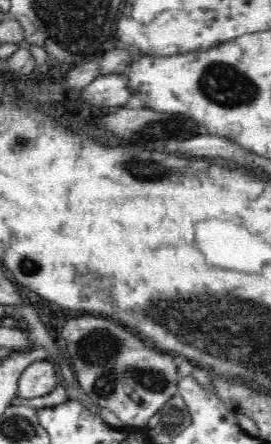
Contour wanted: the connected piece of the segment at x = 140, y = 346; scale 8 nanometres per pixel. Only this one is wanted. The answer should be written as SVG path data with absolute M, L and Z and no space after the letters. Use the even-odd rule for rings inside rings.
M81 315L65 325L61 331L61 339L68 344L69 359L72 363L72 371L76 371L77 387L80 387L88 395L92 403L98 403L101 407L113 411L127 427L147 428L147 423L173 395L178 393L177 364L173 362L174 355L161 351L151 344L147 344L139 334L117 325L111 319L93 317L93 315Z

